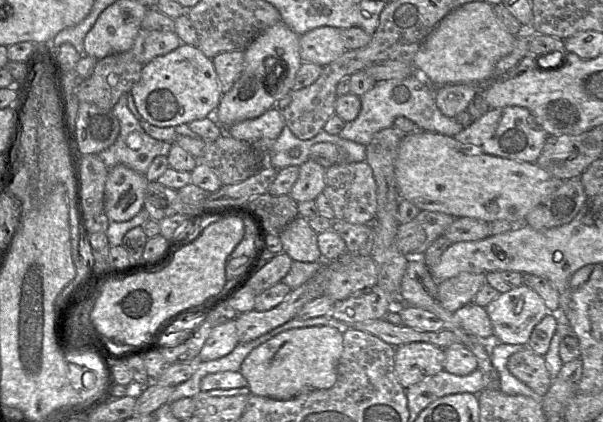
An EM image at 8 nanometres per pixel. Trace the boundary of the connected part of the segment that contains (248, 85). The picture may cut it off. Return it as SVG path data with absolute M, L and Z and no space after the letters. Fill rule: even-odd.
M280 21L263 31L250 43L244 51L240 77L231 90L222 95L218 108L214 112L214 119L222 128L229 128L236 123L261 116L292 91L296 74L302 64L299 37L283 21ZM281 62L285 62L288 75L284 83L277 88L277 83L275 81L274 84L272 83L273 66L278 64L281 67Z

